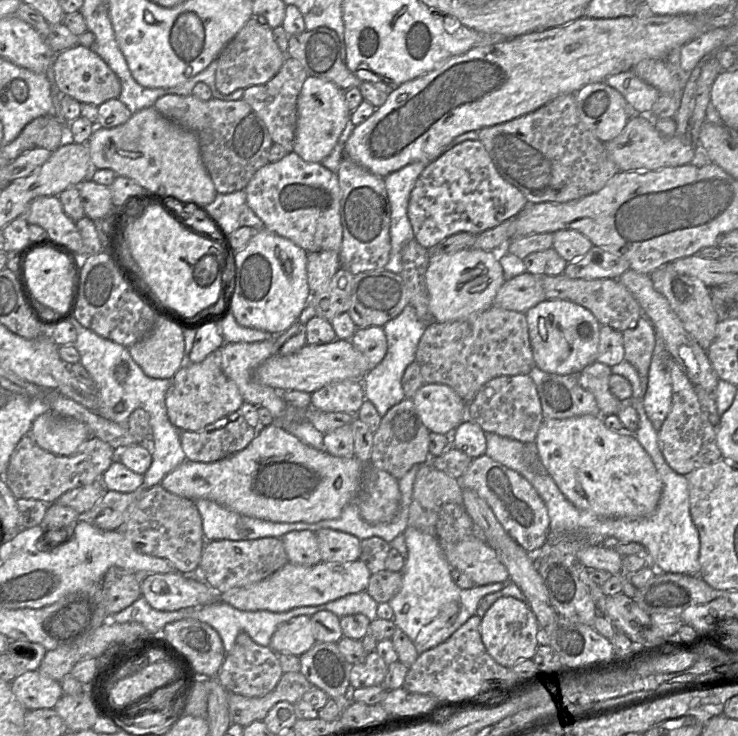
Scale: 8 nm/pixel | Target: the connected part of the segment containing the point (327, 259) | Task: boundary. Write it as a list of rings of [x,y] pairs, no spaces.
[[[333,250],[307,255],[307,279],[312,294],[320,292],[340,269],[339,253]]]

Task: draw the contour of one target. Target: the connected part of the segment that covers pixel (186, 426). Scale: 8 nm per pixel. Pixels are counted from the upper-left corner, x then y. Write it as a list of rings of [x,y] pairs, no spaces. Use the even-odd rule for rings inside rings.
[[[219,348],[209,354],[202,362],[190,363],[188,360],[172,378],[172,385],[167,391],[165,404],[168,418],[173,426],[179,430],[196,432],[207,425],[237,412],[244,404],[243,397],[237,385],[222,371],[222,349]]]

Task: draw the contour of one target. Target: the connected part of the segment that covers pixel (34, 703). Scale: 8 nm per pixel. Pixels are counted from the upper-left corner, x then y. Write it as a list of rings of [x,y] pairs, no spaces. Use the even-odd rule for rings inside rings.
[[[39,670],[17,676],[10,688],[25,710],[52,709],[63,695],[60,682]]]

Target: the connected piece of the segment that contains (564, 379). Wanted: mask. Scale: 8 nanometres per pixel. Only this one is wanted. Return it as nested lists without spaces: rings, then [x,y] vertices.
[[[535,366],[528,375],[536,385],[544,420],[601,415],[594,395],[580,386],[576,374],[548,373]]]

